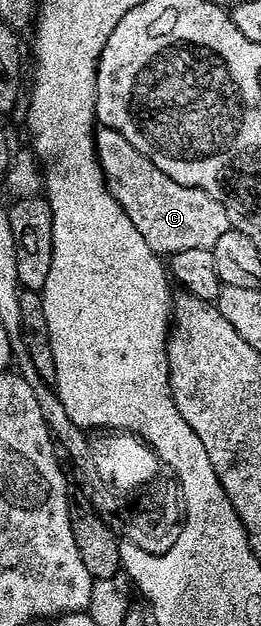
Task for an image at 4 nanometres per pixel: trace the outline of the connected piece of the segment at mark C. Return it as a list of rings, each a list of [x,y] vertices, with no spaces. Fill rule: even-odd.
[[[106,128],[96,129],[95,150],[99,153],[103,179],[107,182],[109,192],[115,197],[117,204],[121,204],[125,216],[133,220],[133,228],[137,228],[137,232],[145,236],[145,244],[149,244],[149,248],[153,248],[156,254],[170,256],[177,252],[186,252],[188,248],[210,250],[213,244],[217,244],[220,236],[232,229],[229,216],[220,202],[197,188],[189,188],[185,184],[177,184],[177,180],[169,180],[169,176],[165,176],[165,172],[161,172],[157,164],[137,152],[137,148],[133,148],[133,144],[129,144],[129,140],[121,136],[121,132]]]

